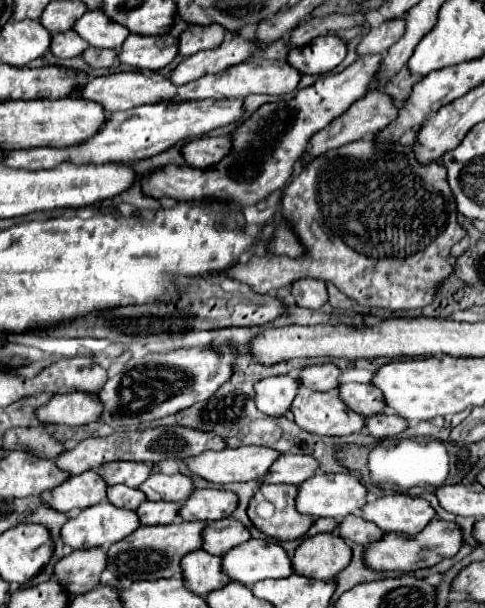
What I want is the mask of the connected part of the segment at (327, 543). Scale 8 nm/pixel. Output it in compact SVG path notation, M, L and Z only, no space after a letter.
M320 533L300 543L292 559L292 571L310 579L330 581L350 563L350 557L352 551L340 537Z

